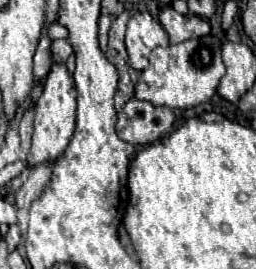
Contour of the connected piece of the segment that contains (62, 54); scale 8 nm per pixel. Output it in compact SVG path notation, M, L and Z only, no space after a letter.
M55 40L51 44L51 60L57 64L63 64L71 56L71 52L73 52L73 48L65 40Z

